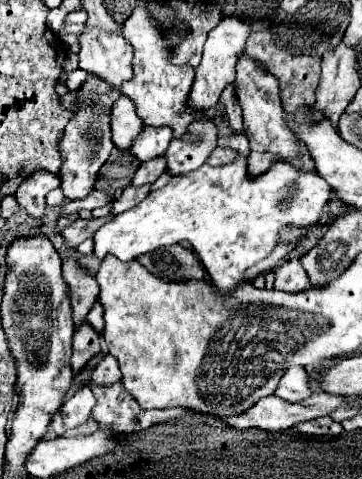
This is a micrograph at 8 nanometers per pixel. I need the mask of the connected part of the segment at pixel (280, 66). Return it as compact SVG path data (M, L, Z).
M268 30L252 32L246 41L248 54L262 62L280 82L280 98L282 106L286 112L294 112L302 104L314 104L316 98L316 88L318 88L318 78L320 78L320 60L322 56L312 56L312 54L290 54L288 50L282 50L274 44L272 36Z

